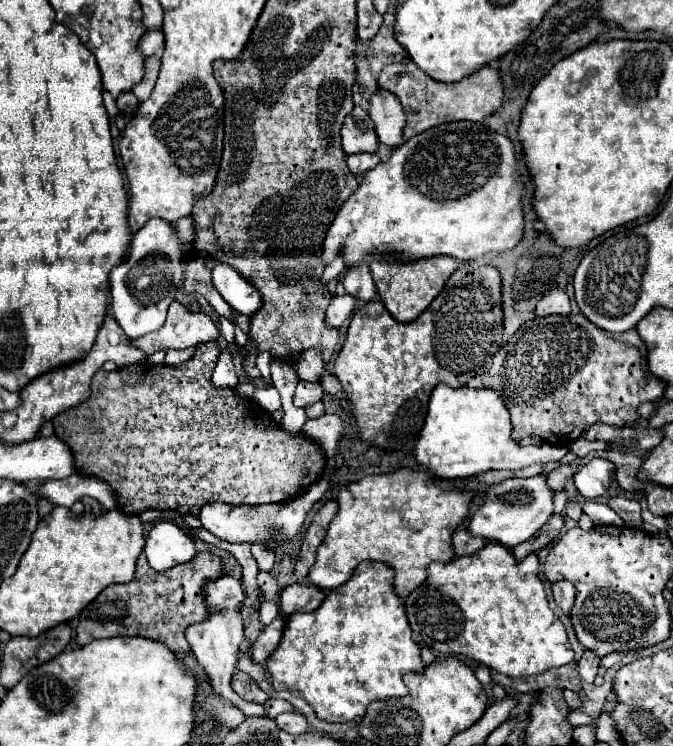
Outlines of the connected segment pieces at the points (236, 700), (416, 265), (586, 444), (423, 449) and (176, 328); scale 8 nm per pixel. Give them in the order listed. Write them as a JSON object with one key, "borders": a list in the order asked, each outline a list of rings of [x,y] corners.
{"borders":[[[[223,574],[219,578],[215,578],[213,582],[207,582],[207,588],[205,588],[205,598],[209,598],[209,618],[199,622],[199,624],[193,624],[185,630],[185,638],[191,646],[191,650],[195,652],[199,664],[203,666],[203,670],[207,672],[209,680],[211,680],[211,686],[213,686],[213,692],[221,698],[227,698],[231,700],[235,706],[239,706],[245,714],[255,714],[255,716],[267,716],[265,708],[261,704],[253,704],[253,702],[245,702],[241,700],[233,688],[231,688],[231,676],[233,676],[233,670],[235,670],[235,664],[237,664],[237,654],[239,654],[239,644],[243,642],[243,620],[241,620],[241,602],[245,600],[245,590],[243,590],[243,584],[229,576],[229,574]]],[[[373,256],[369,260],[369,268],[371,268],[381,302],[385,304],[389,314],[403,324],[413,322],[437,298],[437,294],[445,288],[449,276],[459,266],[461,262],[451,256],[435,256],[435,258],[417,260],[417,262],[399,262],[399,260],[387,262],[387,260],[381,260],[379,256]]],[[[583,436],[577,440],[577,442],[573,442],[573,444],[569,444],[569,452],[573,452],[573,454],[577,454],[577,456],[587,456],[589,452],[595,452],[595,450],[607,450],[609,446],[605,444],[605,442],[589,442],[589,440],[585,440]]],[[[439,384],[431,394],[427,420],[415,450],[419,466],[443,480],[471,478],[487,470],[519,470],[531,464],[559,462],[565,454],[567,448],[555,444],[519,446],[511,438],[509,410],[495,390],[467,386],[453,390],[445,384]]],[[[171,302],[168,308],[167,322],[161,330],[133,340],[133,346],[145,354],[157,350],[183,350],[203,342],[213,342],[219,338],[219,330],[207,314],[193,314],[181,302]]]]}

